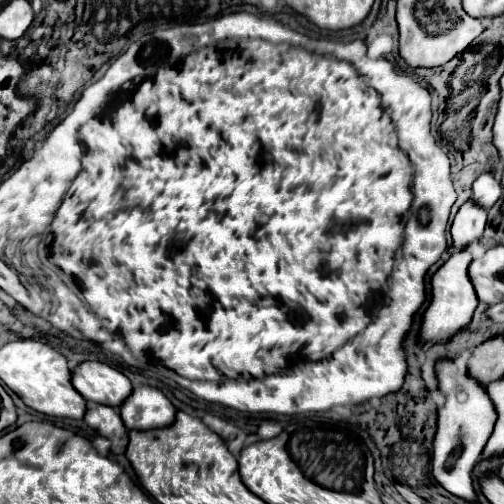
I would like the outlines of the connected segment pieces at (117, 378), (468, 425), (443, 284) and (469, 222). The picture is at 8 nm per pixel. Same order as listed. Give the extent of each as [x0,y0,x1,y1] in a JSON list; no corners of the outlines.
[[72,362,132,408],[432,360,496,502],[420,252,478,344],[452,200,486,250]]

